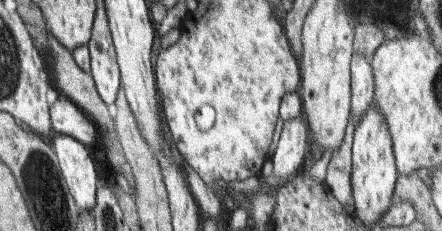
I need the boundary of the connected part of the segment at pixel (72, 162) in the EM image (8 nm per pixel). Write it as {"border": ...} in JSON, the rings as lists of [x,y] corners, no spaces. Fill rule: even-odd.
{"border":[[[54,133],[49,142],[79,213],[93,211],[100,183],[90,149],[88,151],[87,146],[66,134]]]}

